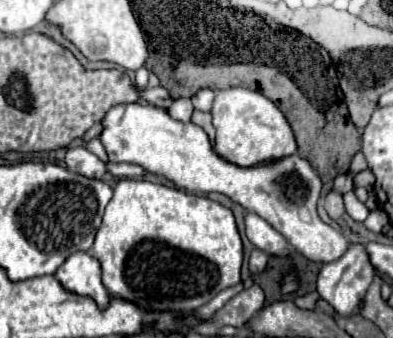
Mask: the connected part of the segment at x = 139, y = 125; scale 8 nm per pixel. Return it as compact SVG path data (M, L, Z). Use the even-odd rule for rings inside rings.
M136 102L114 106L104 116L102 124L104 130L100 140L110 162L144 166L148 172L166 176L178 188L186 188L188 192L226 194L246 210L262 216L308 260L326 264L342 258L342 254L348 250L348 238L340 230L320 220L316 202L320 198L322 182L318 172L298 154L264 166L238 168L212 150L208 134L200 126L192 122L178 122L162 108L140 106Z

